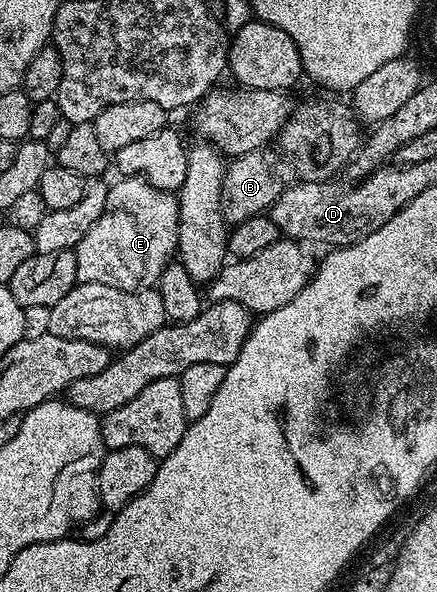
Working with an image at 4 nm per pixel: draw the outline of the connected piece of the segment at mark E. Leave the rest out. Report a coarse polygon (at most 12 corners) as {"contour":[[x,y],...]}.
{"contour":[[124,176],[75,246],[77,282],[158,286],[175,193]]}

